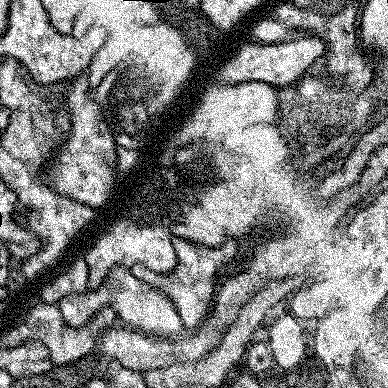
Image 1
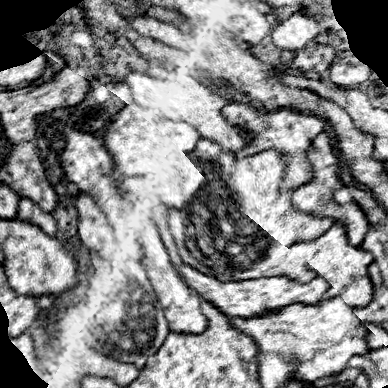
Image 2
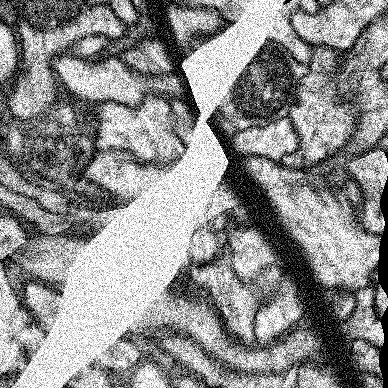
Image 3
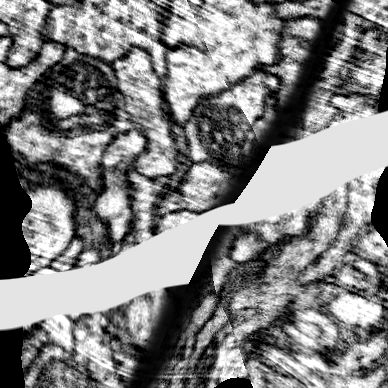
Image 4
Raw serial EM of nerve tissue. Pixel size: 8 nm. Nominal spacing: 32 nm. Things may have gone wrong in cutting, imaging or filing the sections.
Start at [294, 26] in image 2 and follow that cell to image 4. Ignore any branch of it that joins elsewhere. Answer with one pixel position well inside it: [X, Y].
[368, 313]

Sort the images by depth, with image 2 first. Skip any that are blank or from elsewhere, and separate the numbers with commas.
2, 4, 3, 1

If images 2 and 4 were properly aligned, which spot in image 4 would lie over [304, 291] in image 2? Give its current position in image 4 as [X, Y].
[259, 84]

